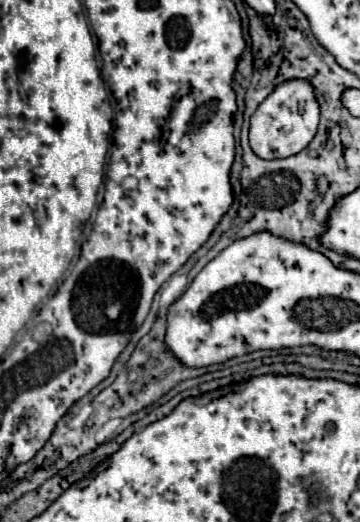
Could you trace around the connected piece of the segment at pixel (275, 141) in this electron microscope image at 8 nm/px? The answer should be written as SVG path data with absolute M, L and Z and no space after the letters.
M289 80L289 84L281 84L281 88L275 88L275 92L269 94L251 116L249 146L263 160L287 158L301 152L301 148L305 148L305 144L313 140L317 124L319 108L313 96L313 86L307 80Z

